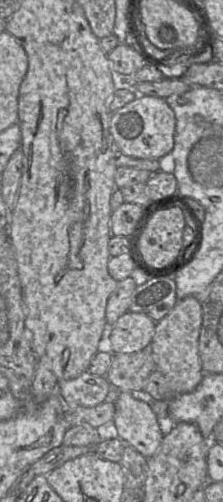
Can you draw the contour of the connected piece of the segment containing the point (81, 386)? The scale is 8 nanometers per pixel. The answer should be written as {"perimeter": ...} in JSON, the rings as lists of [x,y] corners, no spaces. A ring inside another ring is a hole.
{"perimeter":[[[83,372],[70,380],[58,380],[61,398],[67,408],[93,407],[113,397],[113,388],[106,376]]]}

